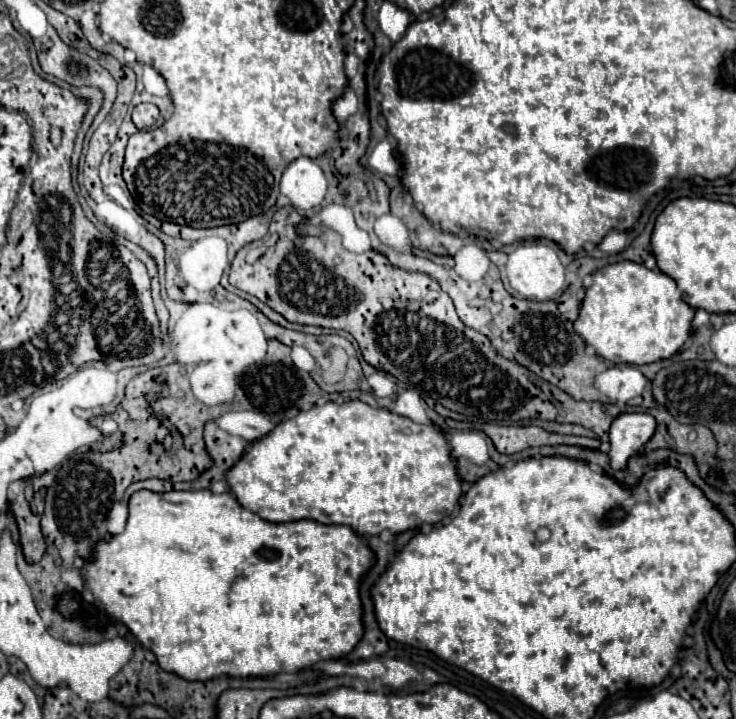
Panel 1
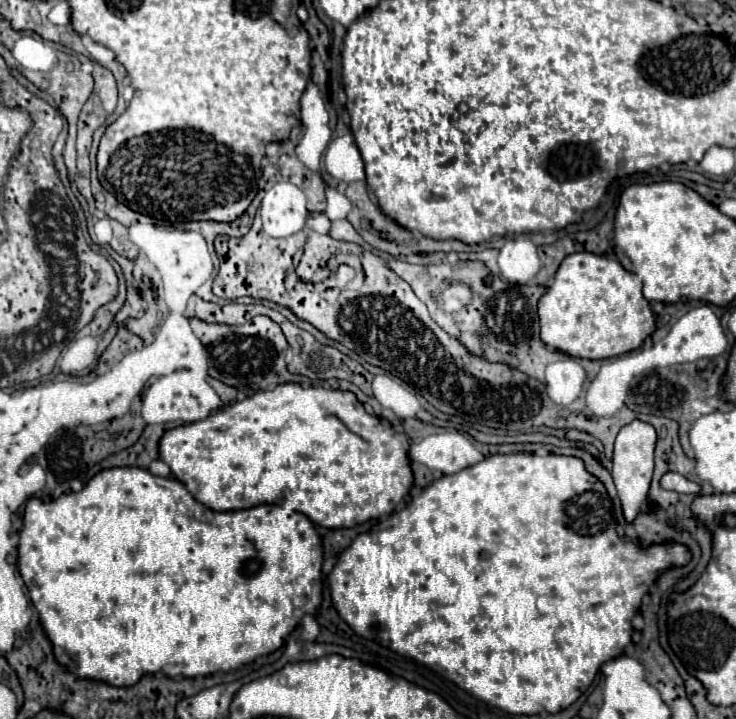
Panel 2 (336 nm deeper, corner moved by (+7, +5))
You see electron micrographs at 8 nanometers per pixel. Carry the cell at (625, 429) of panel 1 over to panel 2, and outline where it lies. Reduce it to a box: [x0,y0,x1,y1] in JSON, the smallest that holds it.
[612,420,656,522]

